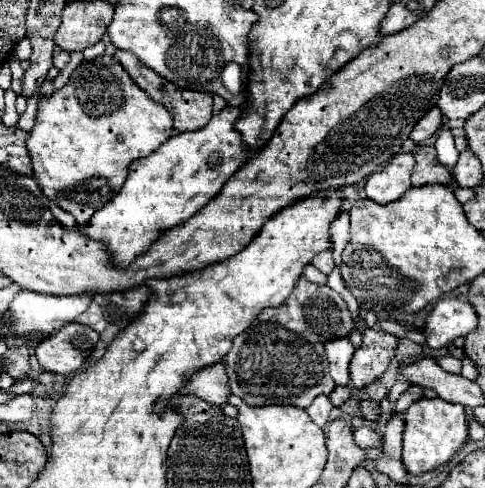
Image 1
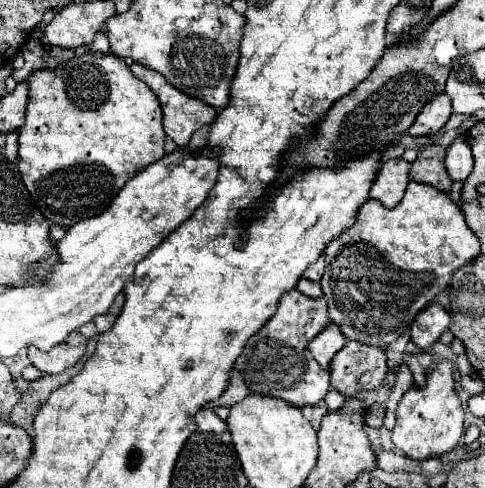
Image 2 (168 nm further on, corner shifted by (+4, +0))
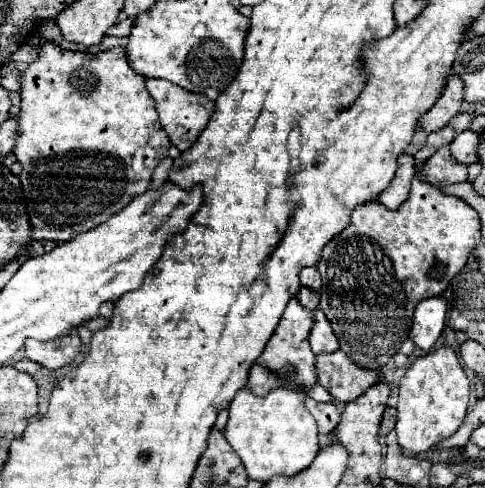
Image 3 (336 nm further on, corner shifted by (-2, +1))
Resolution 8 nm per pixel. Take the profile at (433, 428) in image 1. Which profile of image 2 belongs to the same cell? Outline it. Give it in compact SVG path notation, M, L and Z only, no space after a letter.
M441 360L427 376L425 388L413 386L401 398L397 408L397 424L393 428L393 444L399 450L403 450L405 456L413 460L427 460L431 456L443 456L459 444L465 432L463 426L465 410L463 402L457 398L453 390L453 374L455 374L453 364L449 360Z

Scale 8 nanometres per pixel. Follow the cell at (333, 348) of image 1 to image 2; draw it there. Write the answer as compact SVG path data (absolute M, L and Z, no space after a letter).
M333 324L333 326L329 326L329 330L323 330L317 338L313 338L313 342L309 342L309 350L311 350L313 358L317 358L321 368L329 370L333 356L337 354L337 350L341 350L341 346L345 346L345 342L347 342L347 338Z

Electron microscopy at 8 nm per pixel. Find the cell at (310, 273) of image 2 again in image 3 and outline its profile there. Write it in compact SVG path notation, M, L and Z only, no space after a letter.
M315 267L303 269L303 271L299 273L299 277L301 277L301 285L303 285L303 287L309 287L309 289L313 289L313 291L319 291L321 281L319 281L319 271L317 271Z

